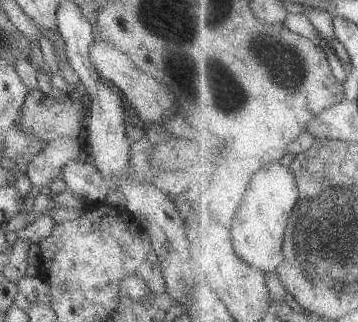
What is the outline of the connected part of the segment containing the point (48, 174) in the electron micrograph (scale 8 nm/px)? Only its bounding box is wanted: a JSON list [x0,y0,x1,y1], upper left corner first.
[22,138,80,189]

